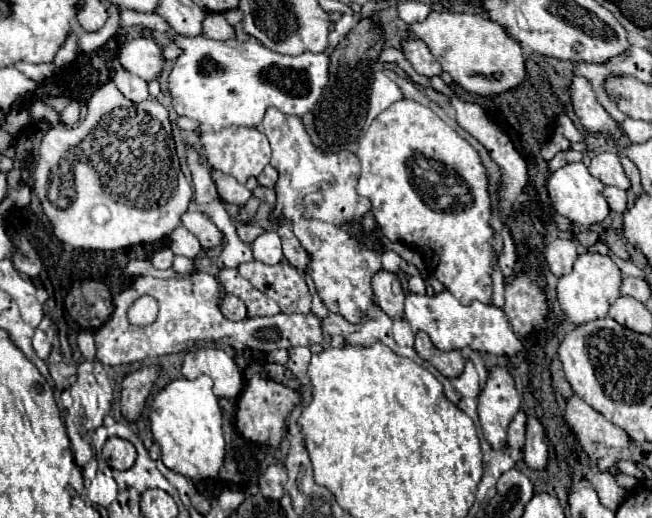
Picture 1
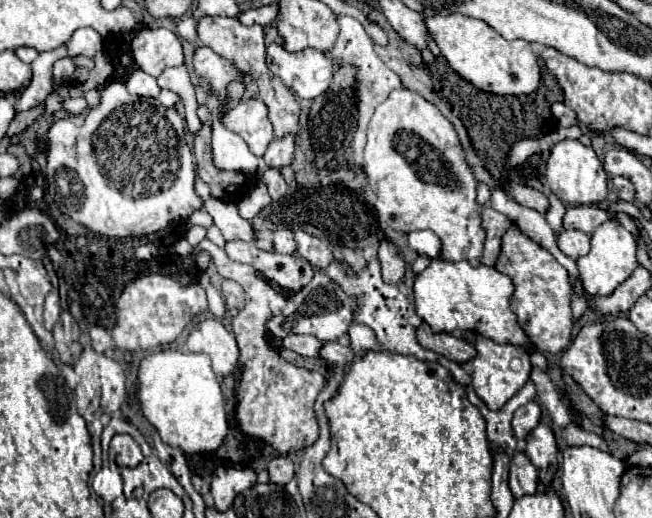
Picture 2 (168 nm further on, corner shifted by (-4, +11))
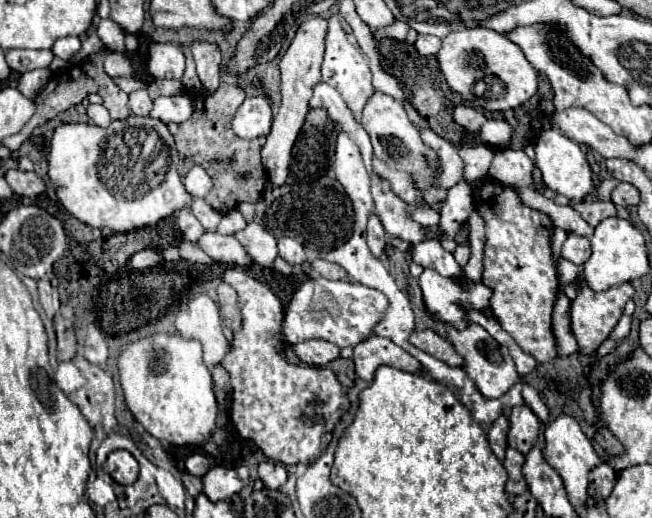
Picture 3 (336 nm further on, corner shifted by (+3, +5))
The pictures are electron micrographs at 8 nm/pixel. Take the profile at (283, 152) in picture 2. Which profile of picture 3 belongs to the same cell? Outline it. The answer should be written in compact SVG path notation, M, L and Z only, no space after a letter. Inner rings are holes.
M310 17L306 19L298 31L296 37L292 41L292 45L288 47L288 51L284 53L284 57L280 59L280 73L282 73L282 103L278 113L274 115L272 121L272 131L266 137L266 145L262 149L262 163L268 171L268 177L274 185L284 185L286 177L288 177L288 165L292 159L292 147L296 143L296 137L304 125L306 113L310 109L310 95L312 95L312 87L314 83L320 81L320 65L322 65L322 51L324 51L324 37L326 37L326 19L322 17Z

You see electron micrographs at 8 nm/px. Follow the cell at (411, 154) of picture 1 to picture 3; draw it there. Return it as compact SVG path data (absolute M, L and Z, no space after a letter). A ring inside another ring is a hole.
M374 93L368 99L366 107L362 109L362 127L368 131L374 145L374 171L392 183L394 193L402 201L412 205L422 205L424 203L422 191L424 187L432 185L436 177L436 173L426 167L424 155L434 155L434 153L422 143L420 133L410 121L404 105L400 105L390 95Z

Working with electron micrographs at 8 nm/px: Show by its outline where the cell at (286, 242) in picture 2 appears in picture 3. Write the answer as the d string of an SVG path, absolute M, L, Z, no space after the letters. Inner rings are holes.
M282 237L278 239L278 251L280 251L280 257L292 265L302 265L306 263L306 255L304 255L304 247L296 241L296 239L290 239L290 237Z

